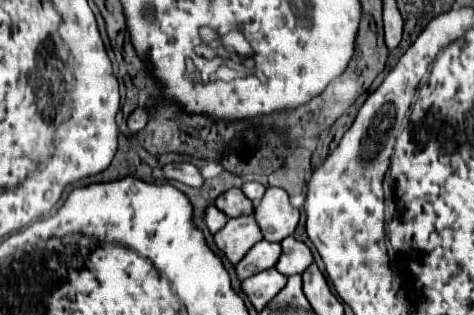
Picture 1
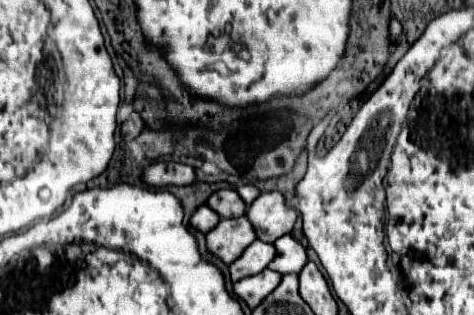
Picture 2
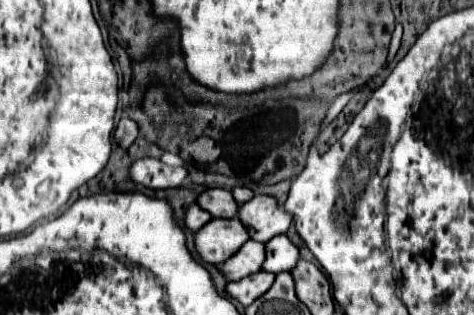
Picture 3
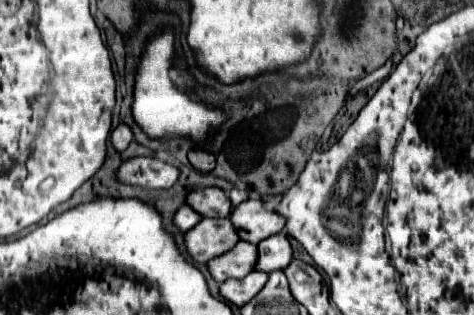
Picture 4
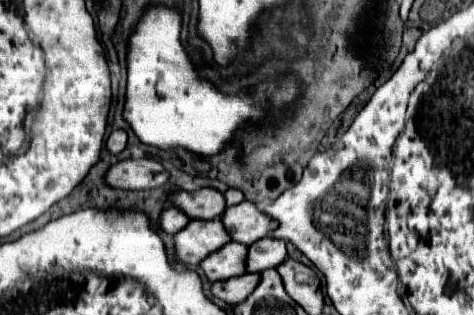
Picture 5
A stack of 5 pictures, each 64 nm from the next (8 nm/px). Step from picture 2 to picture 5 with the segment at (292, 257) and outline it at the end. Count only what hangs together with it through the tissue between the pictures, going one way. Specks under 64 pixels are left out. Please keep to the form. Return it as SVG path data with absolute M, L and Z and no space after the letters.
M262 238L248 250L248 272L264 272L268 268L278 268L286 258L288 252L282 238Z

